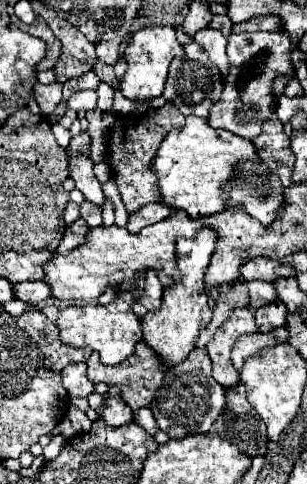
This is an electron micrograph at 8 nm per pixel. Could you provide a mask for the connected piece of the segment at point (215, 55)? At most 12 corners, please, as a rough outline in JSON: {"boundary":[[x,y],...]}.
{"boundary":[[211,27],[197,31],[193,39],[209,53],[225,77],[229,61],[227,39]]}

